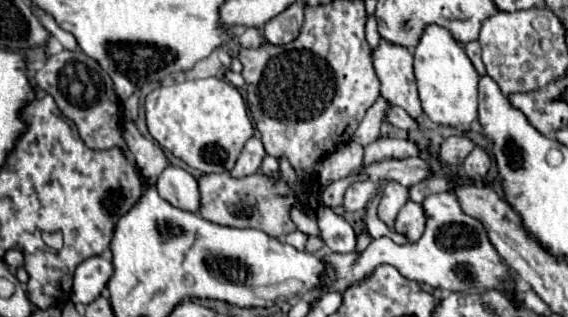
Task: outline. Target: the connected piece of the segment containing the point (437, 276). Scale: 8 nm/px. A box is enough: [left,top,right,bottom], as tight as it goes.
[325,192,515,292]

